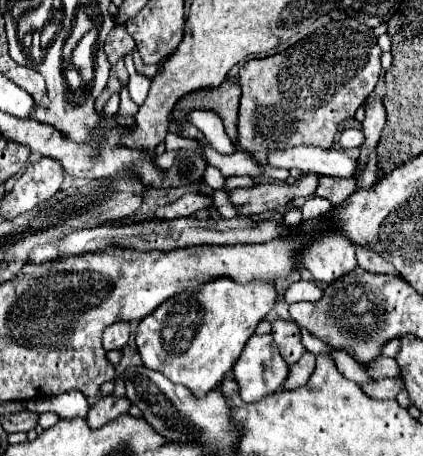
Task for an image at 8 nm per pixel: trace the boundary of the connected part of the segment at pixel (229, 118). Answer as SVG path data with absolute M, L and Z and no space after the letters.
M223 81L215 89L201 89L185 95L173 109L173 119L177 123L187 123L187 113L195 109L207 109L221 117L231 141L237 141L237 109L239 109L241 89L237 83Z

